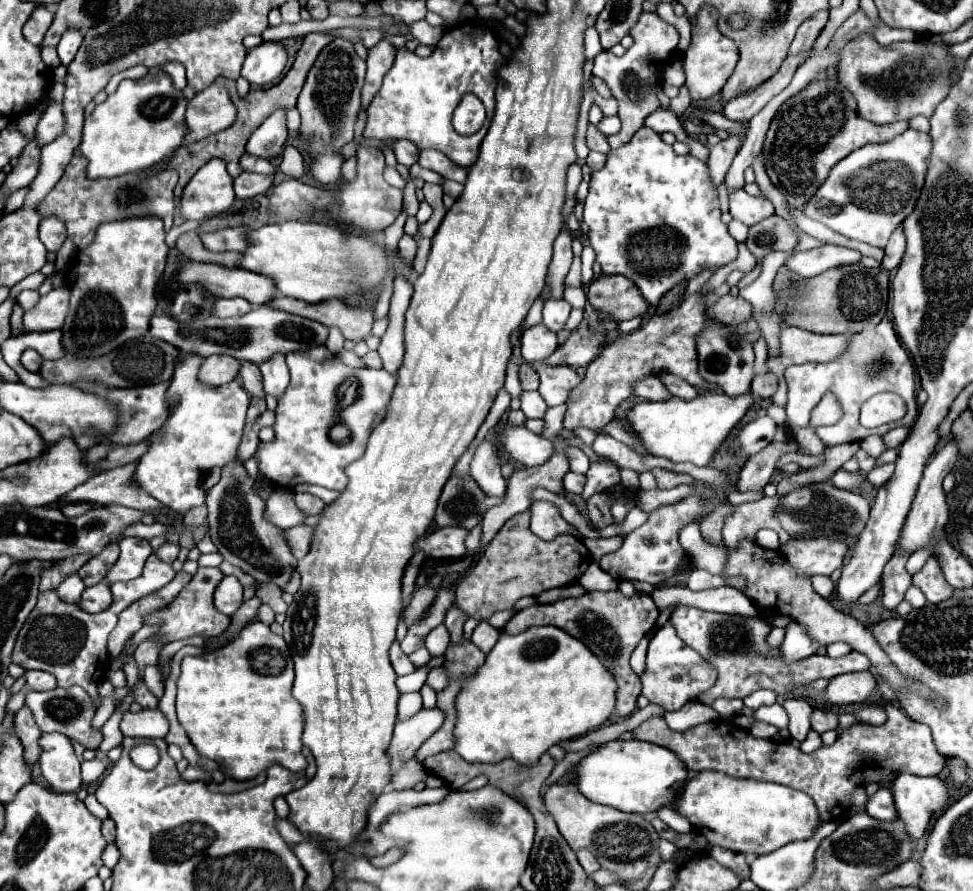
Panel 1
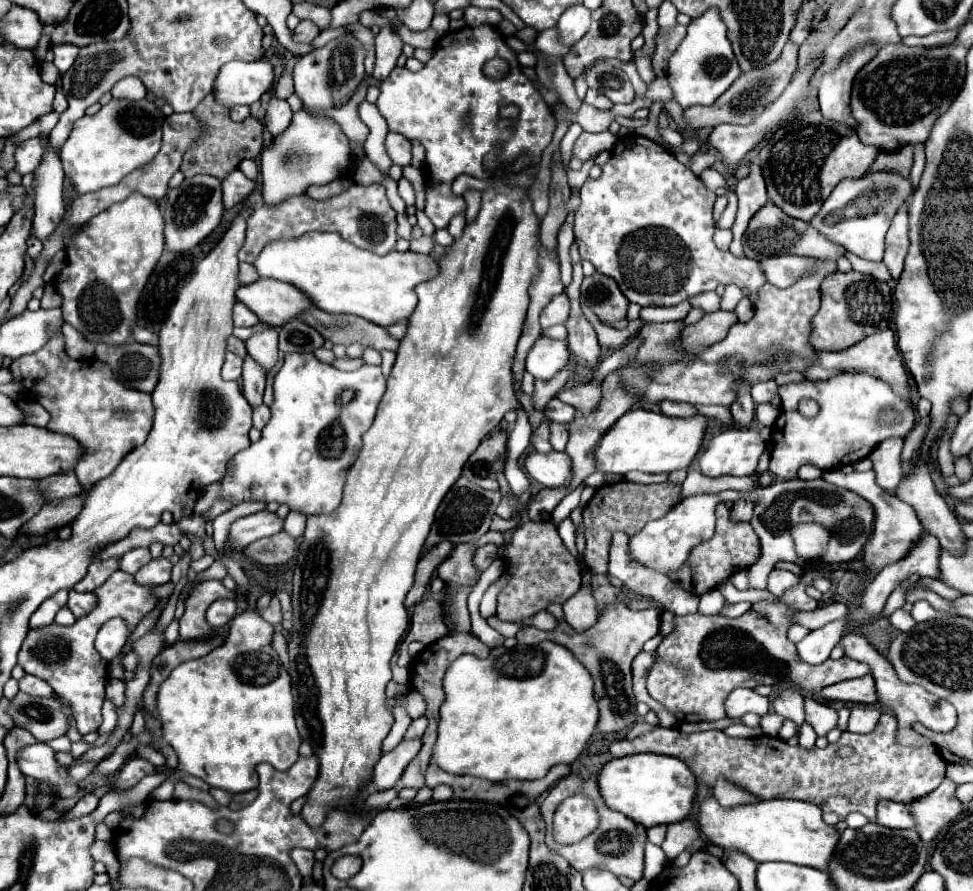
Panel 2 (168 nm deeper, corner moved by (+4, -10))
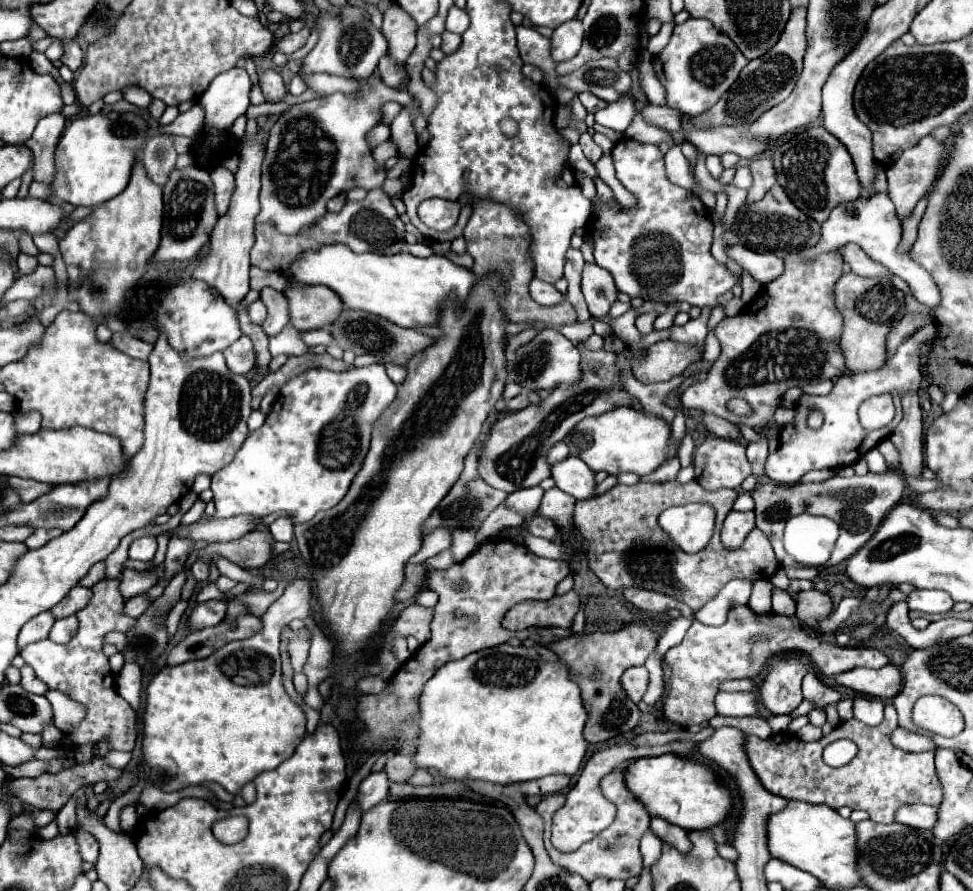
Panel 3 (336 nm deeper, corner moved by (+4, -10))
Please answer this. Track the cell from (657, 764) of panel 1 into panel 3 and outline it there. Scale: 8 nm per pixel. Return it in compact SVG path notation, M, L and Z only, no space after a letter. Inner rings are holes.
M665 753L659 757L643 757L629 765L627 787L641 799L653 817L663 817L687 831L709 829L723 823L733 809L733 797L717 779L717 773L695 759Z

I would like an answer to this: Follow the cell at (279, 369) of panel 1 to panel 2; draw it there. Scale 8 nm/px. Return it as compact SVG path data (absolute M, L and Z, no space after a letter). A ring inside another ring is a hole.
M267 327L263 333L257 333L253 337L247 339L247 353L253 361L257 361L265 373L269 375L269 371L273 371L273 367L277 365L279 359L279 351L277 351L277 331L273 331L275 327Z

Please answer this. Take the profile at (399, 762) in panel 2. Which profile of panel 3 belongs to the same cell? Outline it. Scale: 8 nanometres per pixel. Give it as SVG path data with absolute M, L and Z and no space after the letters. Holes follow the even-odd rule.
M385 771L371 773L369 777L365 777L361 781L355 803L359 805L361 811L369 811L371 807L375 807L383 799L387 799L387 795L389 795L389 779L387 779Z

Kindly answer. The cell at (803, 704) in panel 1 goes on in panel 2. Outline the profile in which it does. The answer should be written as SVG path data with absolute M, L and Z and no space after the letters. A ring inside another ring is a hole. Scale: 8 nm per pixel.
M783 689L777 699L773 701L775 713L779 713L783 719L791 719L797 727L805 721L805 709L803 709L803 695L797 689Z

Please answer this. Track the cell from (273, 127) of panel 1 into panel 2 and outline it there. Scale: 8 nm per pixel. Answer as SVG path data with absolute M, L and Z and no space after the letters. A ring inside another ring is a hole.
M271 97L269 107L267 107L267 115L265 115L265 127L267 127L267 131L273 137L281 135L289 127L291 117L293 117L293 113L291 113L287 101L281 101L277 97Z

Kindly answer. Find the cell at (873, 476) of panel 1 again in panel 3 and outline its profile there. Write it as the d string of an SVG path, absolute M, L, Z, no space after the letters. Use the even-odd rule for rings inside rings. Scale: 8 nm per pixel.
M883 439L877 445L877 449L884 456L889 467L899 467L899 453L889 439Z

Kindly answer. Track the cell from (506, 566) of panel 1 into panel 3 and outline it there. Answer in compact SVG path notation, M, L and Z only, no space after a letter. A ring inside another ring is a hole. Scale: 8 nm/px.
M569 591L549 601L523 601L511 607L503 617L503 627L523 631L529 627L563 627L571 629L573 617L579 611L579 595Z

